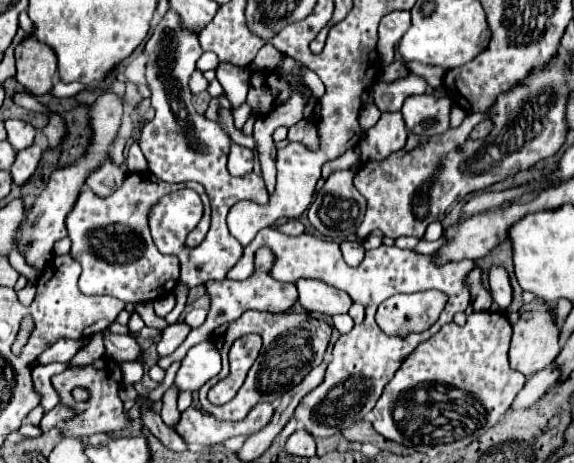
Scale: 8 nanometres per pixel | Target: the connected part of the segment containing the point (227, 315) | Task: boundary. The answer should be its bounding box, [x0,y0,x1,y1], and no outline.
[157,248,297,370]

